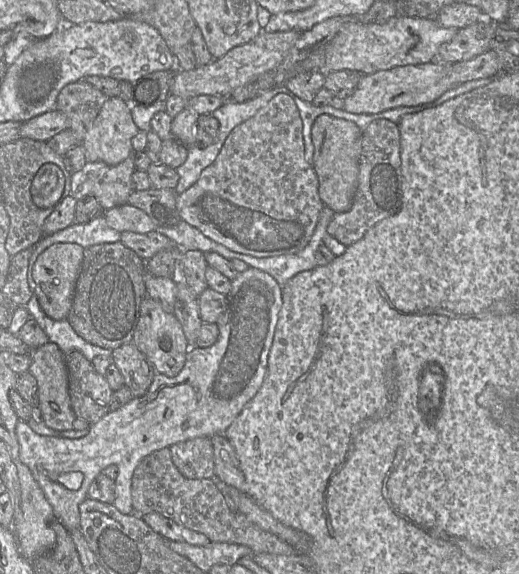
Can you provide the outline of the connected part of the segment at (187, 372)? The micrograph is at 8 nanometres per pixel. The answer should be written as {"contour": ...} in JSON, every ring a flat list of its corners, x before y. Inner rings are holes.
{"contour":[[250,267,231,281,228,305,219,317,218,340,210,347,190,347,182,370,175,377,155,373,145,395,134,397,115,411,109,411,90,425,87,435,81,438,43,436,34,432,27,422,18,420,16,435,20,458,28,466,34,479,43,490,53,508,55,520,68,531,80,528,79,505,88,497,91,482,109,465,118,467,113,505,122,514,134,512,131,488,133,473,138,464,151,453,197,437,223,435,244,406,256,395,268,371,268,356,273,342,279,313,282,307,282,288,268,273]]}

